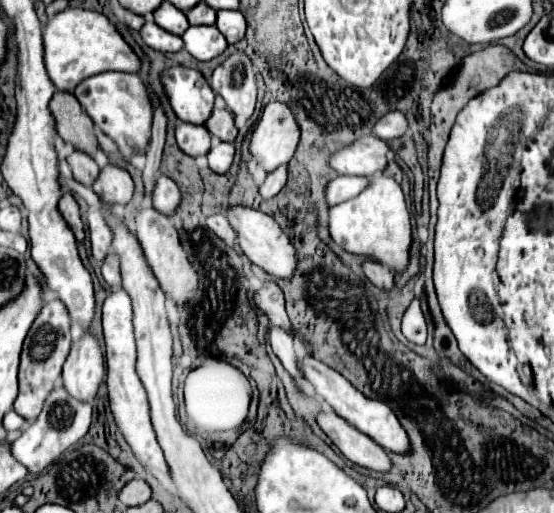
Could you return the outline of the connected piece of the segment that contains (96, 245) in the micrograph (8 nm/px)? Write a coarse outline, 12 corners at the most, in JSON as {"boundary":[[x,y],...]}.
{"boundary":[[89,209],[87,225],[95,261],[111,245],[111,229],[99,211]]}

